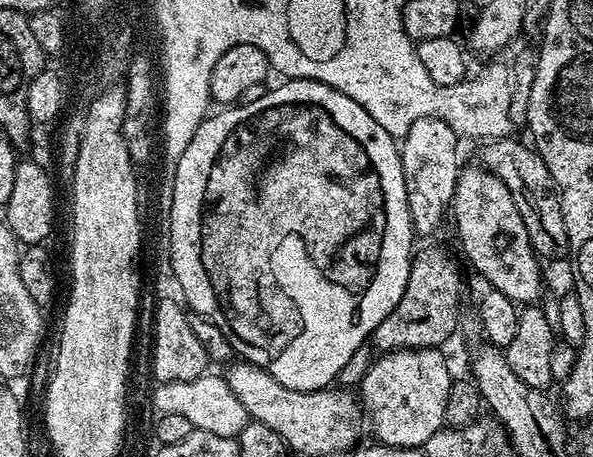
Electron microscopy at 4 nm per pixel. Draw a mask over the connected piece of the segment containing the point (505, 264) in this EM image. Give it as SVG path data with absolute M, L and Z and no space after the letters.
M465 165L456 177L454 196L450 203L450 218L456 221L464 254L472 266L488 281L491 289L510 296L517 304L536 304L541 300L542 262L540 264L528 229L510 196L510 188L502 184L491 170L483 165Z

